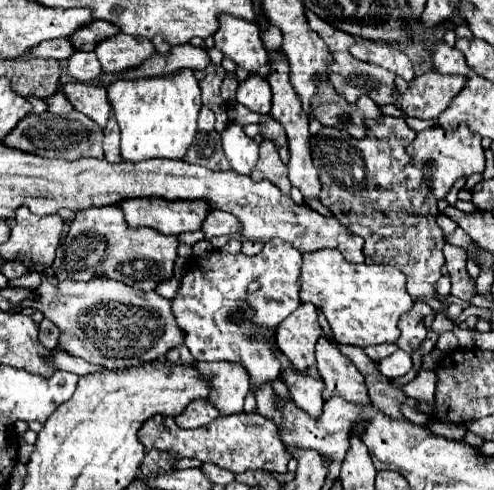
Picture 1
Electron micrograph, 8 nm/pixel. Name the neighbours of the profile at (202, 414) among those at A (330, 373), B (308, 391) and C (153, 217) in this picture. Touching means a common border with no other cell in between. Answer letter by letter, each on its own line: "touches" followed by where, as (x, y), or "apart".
A: apart
B: apart
C: apart

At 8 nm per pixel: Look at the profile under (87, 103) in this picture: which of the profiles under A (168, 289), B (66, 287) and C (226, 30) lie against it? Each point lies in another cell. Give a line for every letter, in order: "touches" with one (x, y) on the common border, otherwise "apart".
A: apart
B: apart
C: apart

